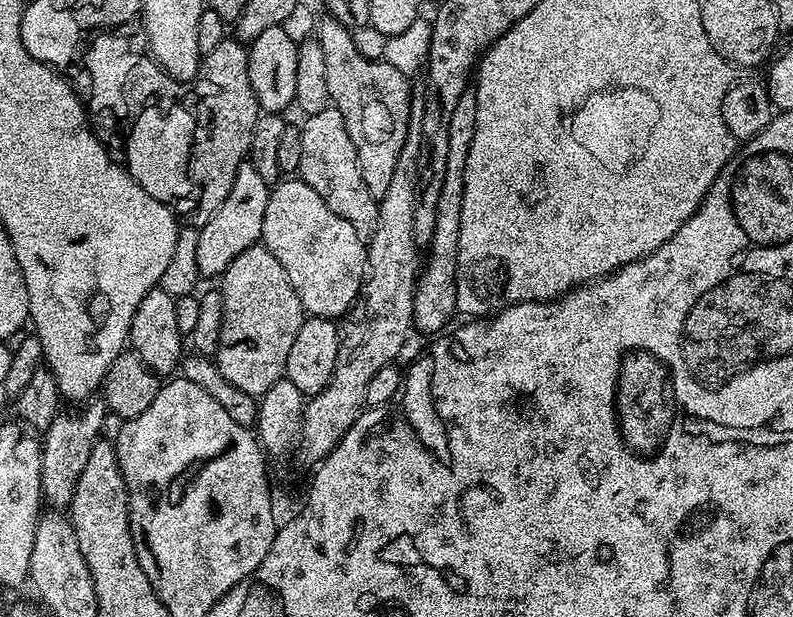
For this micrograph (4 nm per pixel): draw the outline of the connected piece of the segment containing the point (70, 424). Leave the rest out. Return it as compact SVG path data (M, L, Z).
M92 398L83 405L81 412L61 411L42 433L42 470L40 471L40 490L42 500L49 509L64 510L74 498L86 464L90 462L91 450L101 439L106 417L106 405L103 399Z

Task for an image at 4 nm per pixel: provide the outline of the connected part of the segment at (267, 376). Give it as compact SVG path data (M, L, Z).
M263 243L250 250L242 250L242 254L238 254L238 258L234 258L223 276L219 277L218 284L224 309L220 346L216 349L214 362L226 382L238 386L238 390L246 390L246 394L262 397L284 376L290 346L294 346L294 338L298 338L298 330L306 319L305 310L298 302L298 294L294 294L294 286L290 286L290 278L286 278L286 270L282 270L282 262L278 262Z

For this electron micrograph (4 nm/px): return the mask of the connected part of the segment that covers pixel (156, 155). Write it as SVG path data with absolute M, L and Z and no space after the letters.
M176 82L172 92L156 88L150 92L146 110L138 116L126 137L126 167L150 198L158 198L167 208L172 209L185 225L199 226L208 216L200 202L204 200L204 178L194 176L184 168L186 154L196 154L196 148L210 148L210 140L196 136L194 118L198 108L204 104L204 90L198 90L191 82Z

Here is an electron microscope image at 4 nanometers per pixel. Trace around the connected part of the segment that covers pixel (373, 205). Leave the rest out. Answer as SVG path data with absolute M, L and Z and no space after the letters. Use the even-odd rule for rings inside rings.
M329 106L317 113L309 115L300 128L302 138L302 162L299 179L316 191L318 198L338 214L338 218L346 218L354 230L366 242L372 239L374 230L378 230L378 210L380 202L370 194L366 181L362 178L362 170L358 166L358 150L354 150L354 142L350 142L350 134L346 130L346 118L335 106Z

